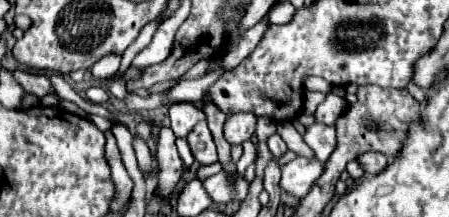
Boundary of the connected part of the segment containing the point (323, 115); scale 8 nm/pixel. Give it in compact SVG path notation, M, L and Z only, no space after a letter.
M329 94L315 110L315 118L319 122L325 124L335 124L335 120L339 118L339 110L341 110L341 98L335 94Z

